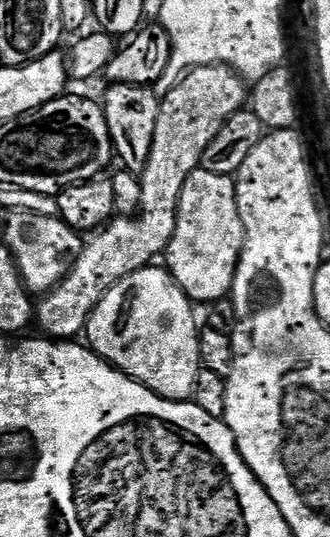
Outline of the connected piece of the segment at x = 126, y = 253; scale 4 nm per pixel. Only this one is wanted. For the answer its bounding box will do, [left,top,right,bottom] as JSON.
[36,65,248,339]

